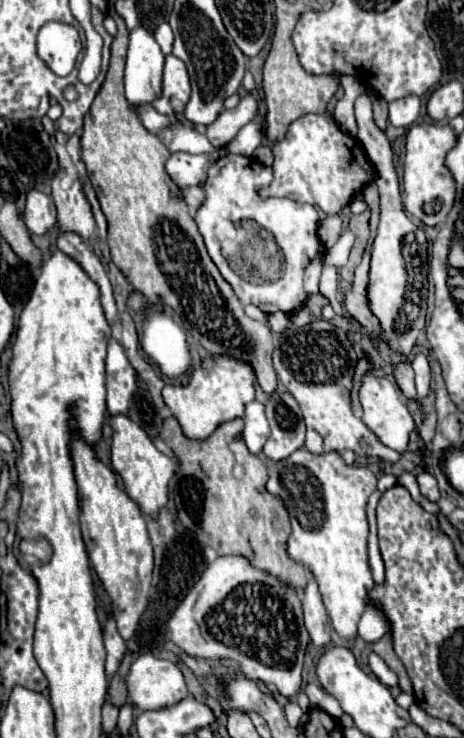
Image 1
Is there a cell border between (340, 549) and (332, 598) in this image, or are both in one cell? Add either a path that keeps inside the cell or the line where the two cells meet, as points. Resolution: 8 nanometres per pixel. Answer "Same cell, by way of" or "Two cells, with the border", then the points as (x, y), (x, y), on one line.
Same cell, by way of (334, 587)

